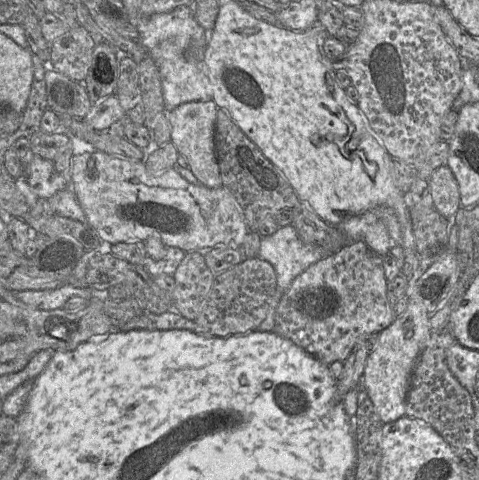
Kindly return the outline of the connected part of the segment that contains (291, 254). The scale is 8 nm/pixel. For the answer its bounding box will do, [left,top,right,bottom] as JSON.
[257,224,328,332]

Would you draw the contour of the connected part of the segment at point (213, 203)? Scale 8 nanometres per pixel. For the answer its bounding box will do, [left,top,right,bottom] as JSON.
[71,150,249,252]

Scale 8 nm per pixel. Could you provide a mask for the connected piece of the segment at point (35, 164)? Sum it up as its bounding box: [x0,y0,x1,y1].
[26,155,65,199]

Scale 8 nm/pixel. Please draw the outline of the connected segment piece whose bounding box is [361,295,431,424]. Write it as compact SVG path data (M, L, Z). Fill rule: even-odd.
M409 297L405 312L377 335L376 346L369 352L362 387L373 403L376 413L385 423L394 422L406 416L406 398L415 363L431 333L430 315L421 298Z

